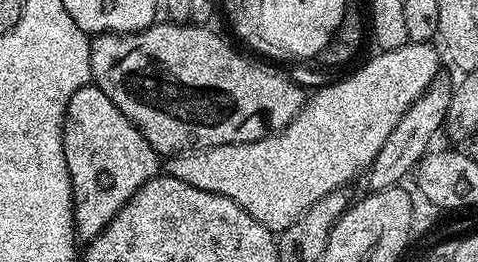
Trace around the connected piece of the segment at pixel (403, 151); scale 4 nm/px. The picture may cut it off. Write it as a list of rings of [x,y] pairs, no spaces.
[[[435,80],[433,85],[428,86],[420,94],[416,103],[412,103],[412,107],[408,107],[408,111],[404,111],[404,115],[400,119],[400,123],[396,123],[392,135],[388,135],[384,147],[380,147],[376,159],[368,170],[371,190],[393,189],[401,186],[402,180],[409,173],[411,176],[417,170],[418,164],[422,162],[422,158],[431,152],[432,146],[435,144],[435,142],[433,143],[434,136],[440,133],[440,130],[445,126],[452,92],[451,82],[442,80]]]

